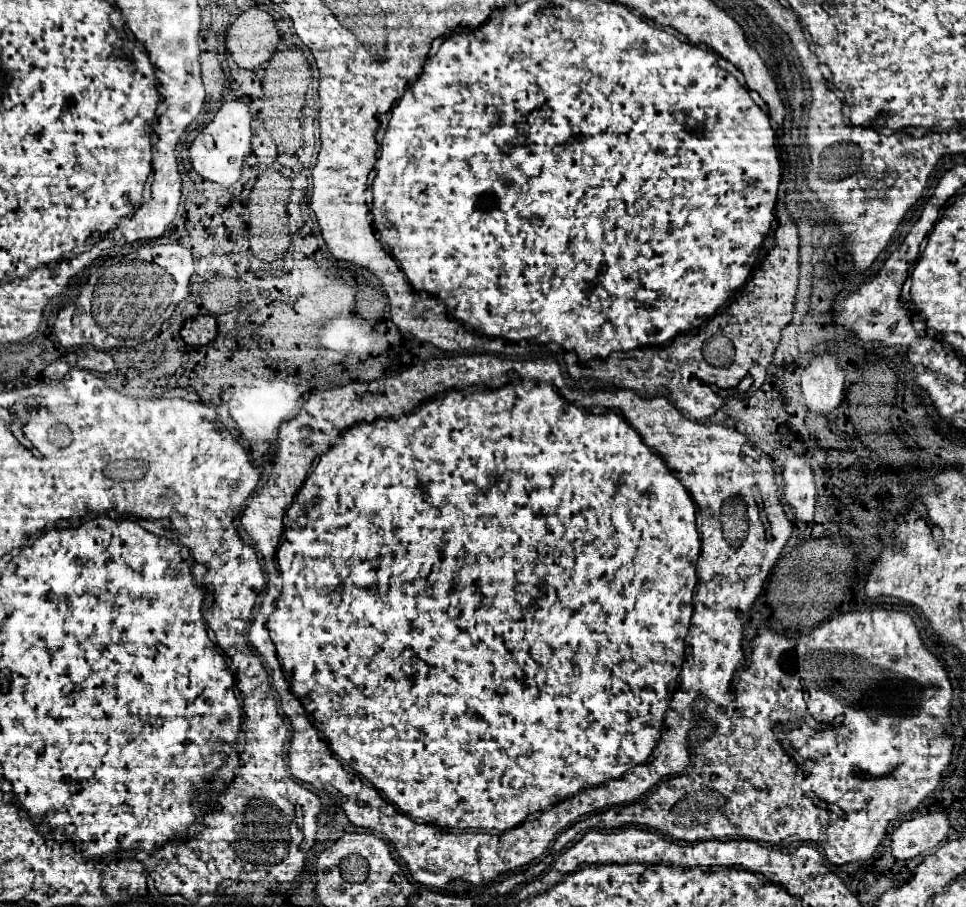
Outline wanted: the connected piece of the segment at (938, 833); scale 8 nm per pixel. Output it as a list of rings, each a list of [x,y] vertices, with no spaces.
[[[928,813],[904,821],[892,833],[892,855],[896,859],[912,859],[928,849],[938,847],[950,829],[944,813]]]

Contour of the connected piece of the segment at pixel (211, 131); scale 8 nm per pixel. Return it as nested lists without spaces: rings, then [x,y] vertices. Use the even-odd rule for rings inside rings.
[[[236,99],[236,101],[224,103],[220,107],[220,111],[216,113],[214,121],[210,121],[204,127],[204,131],[190,145],[188,157],[190,157],[190,161],[194,165],[194,169],[204,179],[220,183],[224,187],[234,185],[240,179],[246,153],[250,151],[250,145],[252,145],[250,123],[252,123],[252,109],[250,109],[250,105],[246,101]]]

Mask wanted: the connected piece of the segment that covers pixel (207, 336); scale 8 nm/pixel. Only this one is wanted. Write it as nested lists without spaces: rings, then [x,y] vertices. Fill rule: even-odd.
[[[198,315],[184,323],[180,335],[186,341],[186,345],[190,345],[190,347],[208,345],[218,335],[218,323],[212,315]]]

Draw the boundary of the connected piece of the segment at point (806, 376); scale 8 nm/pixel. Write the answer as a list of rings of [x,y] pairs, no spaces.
[[[836,355],[814,357],[802,373],[802,393],[806,407],[814,415],[832,413],[842,401],[844,371],[838,367]]]

